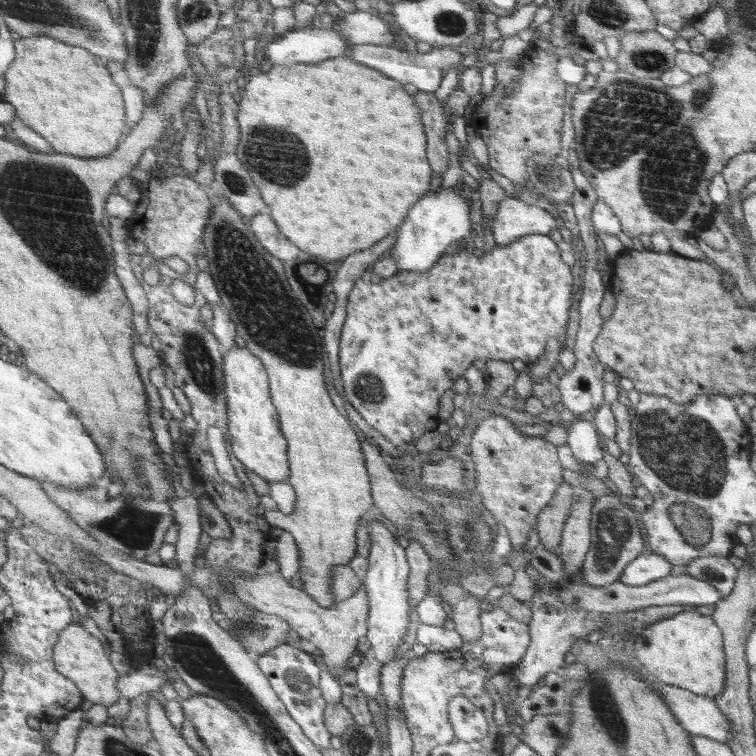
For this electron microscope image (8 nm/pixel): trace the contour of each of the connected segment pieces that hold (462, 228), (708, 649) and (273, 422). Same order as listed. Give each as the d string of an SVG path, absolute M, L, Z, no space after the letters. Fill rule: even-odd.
M432 190L426 192L418 204L410 209L408 218L400 227L394 241L394 247L388 251L396 261L398 270L426 271L442 258L444 250L460 238L470 234L470 206L466 198L454 190Z
M682 611L646 626L630 646L656 681L710 699L722 695L726 680L725 636L712 616L698 611Z
M233 346L223 351L227 416L229 417L228 446L234 457L247 469L268 480L282 482L289 479L288 441L282 432L280 416L269 391L269 375L260 357L248 349Z

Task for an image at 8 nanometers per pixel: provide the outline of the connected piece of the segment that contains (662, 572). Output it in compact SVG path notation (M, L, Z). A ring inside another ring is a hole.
M643 552L625 568L620 582L628 586L638 586L658 580L671 574L673 564L663 556L650 552Z

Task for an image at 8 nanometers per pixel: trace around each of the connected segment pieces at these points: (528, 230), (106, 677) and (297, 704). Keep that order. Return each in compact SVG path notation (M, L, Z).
M507 198L498 206L489 225L496 246L506 246L522 236L548 235L560 224L558 219L542 208L528 206L517 198Z
M78 622L69 624L66 632L62 632L62 640L58 641L58 648L53 648L54 664L58 664L58 673L70 678L74 685L81 690L82 697L86 704L102 704L107 708L114 705L114 702L122 696L118 693L117 670L112 668L113 664L106 658L106 650L102 644L88 633Z
M288 643L279 644L273 651L264 656L255 658L262 673L269 677L274 693L284 702L290 717L301 726L304 734L318 748L329 748L331 735L324 727L324 715L327 703L322 697L319 688L320 667L319 661L312 655L292 647Z

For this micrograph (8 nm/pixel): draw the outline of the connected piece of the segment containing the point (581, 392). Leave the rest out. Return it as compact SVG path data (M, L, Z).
M585 272L584 278L582 279L581 285L583 289L580 291L582 292L582 299L580 300L580 304L578 304L580 322L578 322L578 332L576 338L574 338L573 352L576 357L575 366L561 376L560 382L557 385L561 394L560 402L570 412L573 412L577 418L590 415L602 404L602 388L604 388L602 374L606 372L608 367L600 364L597 353L593 351L593 344L596 342L597 336L601 334L603 325L605 324L599 313L602 298L600 298L600 302L588 302L588 296L594 294L592 288L598 288L598 274L596 272L590 272L590 274L594 274L594 280L588 278L586 274L588 272Z

